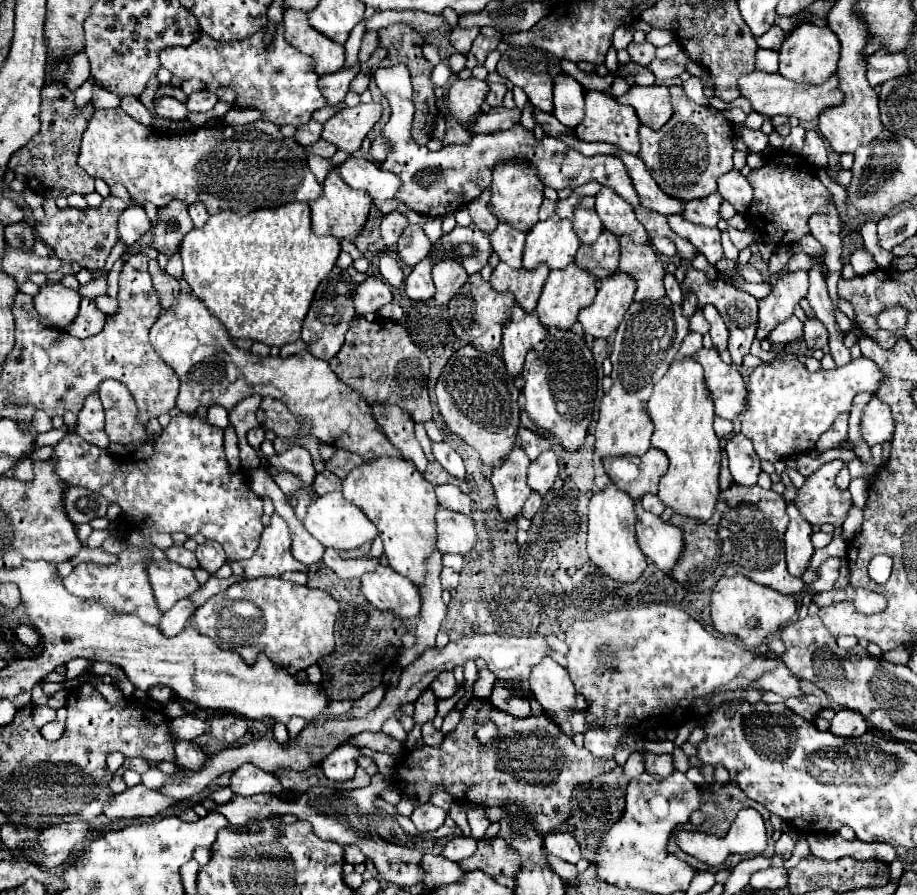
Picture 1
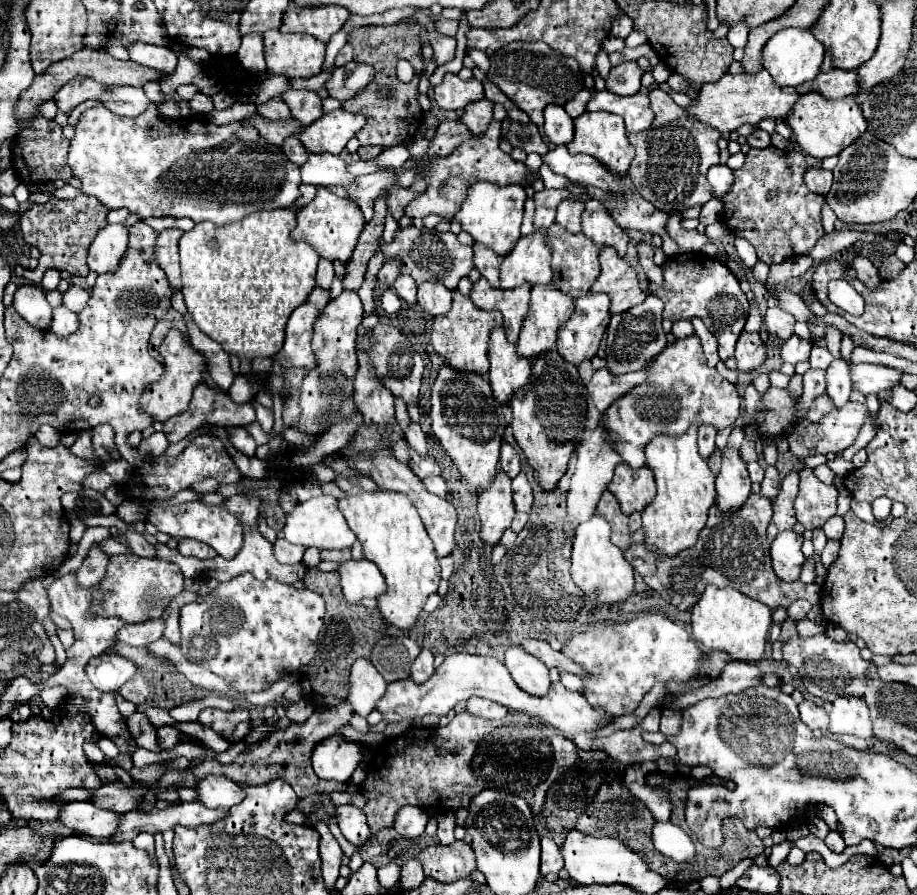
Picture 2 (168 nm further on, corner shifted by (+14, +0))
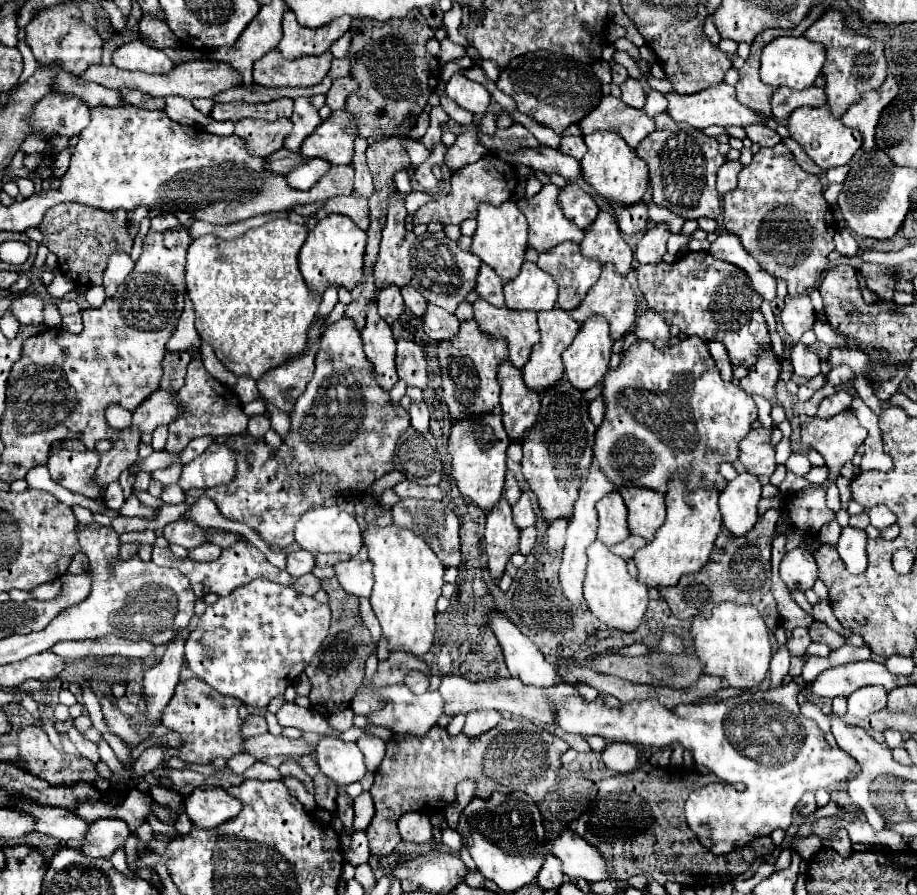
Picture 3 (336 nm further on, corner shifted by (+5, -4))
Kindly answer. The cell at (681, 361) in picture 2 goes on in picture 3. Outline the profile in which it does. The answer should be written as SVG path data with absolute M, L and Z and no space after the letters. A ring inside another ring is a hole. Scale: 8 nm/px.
M687 337L665 349L657 349L649 341L635 341L625 351L619 367L609 369L603 377L601 397L605 401L605 417L595 431L593 455L617 489L635 485L667 493L667 483L677 473L691 491L711 487L723 491L727 481L719 473L719 465L737 461L739 441L751 431L753 421L757 421L755 401L741 387L721 379L707 343L695 337Z

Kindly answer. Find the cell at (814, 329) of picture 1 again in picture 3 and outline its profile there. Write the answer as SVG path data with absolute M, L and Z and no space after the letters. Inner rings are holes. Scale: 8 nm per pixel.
M797 343L791 351L791 363L793 369L799 377L807 377L813 379L819 375L819 357L815 353L811 353L805 345Z

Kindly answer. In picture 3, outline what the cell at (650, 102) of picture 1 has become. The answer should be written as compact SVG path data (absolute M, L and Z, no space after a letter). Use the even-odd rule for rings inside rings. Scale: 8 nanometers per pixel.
M603 97L599 107L587 115L587 119L579 121L581 135L591 135L595 131L617 131L625 143L631 149L637 149L637 145L655 129L655 121L645 115L643 109L627 107L621 99L615 97Z

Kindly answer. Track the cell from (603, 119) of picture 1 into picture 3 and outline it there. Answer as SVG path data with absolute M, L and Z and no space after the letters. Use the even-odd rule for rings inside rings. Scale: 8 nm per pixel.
M615 131L591 133L585 137L585 145L587 145L587 153L581 159L581 175L595 189L595 193L607 205L629 207L629 205L639 203L647 189L647 181L649 181L645 161L641 161L635 155L635 151L631 151L627 143L623 143L623 139L615 135Z

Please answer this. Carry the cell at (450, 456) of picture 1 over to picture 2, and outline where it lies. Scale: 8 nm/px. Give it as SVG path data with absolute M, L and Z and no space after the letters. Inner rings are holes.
M410 423L410 427L408 427L408 431L404 433L404 437L406 437L408 445L410 445L416 453L420 453L420 455L428 455L426 435L422 433L422 429L420 429L418 423Z

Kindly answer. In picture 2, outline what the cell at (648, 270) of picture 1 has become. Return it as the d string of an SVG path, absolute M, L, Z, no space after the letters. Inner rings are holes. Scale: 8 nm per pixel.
M602 247L600 251L600 277L592 285L592 291L602 291L610 295L610 311L620 313L628 311L630 307L642 303L646 299L646 293L640 287L638 275L634 267L620 257L614 247Z

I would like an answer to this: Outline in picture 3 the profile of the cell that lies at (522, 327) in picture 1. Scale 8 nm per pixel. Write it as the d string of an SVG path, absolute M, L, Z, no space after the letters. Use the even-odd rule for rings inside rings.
M509 361L499 367L497 375L501 387L503 425L511 441L523 441L525 433L535 425L539 413L539 393L527 391L521 371L511 367Z

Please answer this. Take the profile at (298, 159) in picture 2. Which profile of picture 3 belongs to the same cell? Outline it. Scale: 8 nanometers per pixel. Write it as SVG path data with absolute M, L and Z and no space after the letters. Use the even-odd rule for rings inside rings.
M279 149L275 153L271 153L265 161L265 169L275 173L275 175L287 175L287 171L291 171L293 167L297 167L303 161L303 157L299 153L291 153L287 149Z

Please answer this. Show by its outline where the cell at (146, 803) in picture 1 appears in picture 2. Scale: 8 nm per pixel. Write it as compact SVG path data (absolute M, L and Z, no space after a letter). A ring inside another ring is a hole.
M92 801L66 803L58 819L66 827L84 835L92 835L96 839L112 837L120 825L120 813L112 809L102 809Z

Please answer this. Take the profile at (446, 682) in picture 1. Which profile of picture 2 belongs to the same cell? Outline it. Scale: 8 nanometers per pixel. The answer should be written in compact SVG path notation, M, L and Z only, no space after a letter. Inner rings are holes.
M422 647L422 653L414 659L414 663L412 663L412 671L410 671L410 677L412 677L414 683L424 683L426 679L432 677L432 673L434 673L434 665L432 665L432 661L434 661L432 651L426 649L426 647Z

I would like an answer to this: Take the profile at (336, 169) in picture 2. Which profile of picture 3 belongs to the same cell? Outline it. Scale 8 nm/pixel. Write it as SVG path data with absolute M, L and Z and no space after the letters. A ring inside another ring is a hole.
M305 159L301 165L291 169L285 179L287 179L289 187L307 191L329 171L329 167L331 165L325 159Z

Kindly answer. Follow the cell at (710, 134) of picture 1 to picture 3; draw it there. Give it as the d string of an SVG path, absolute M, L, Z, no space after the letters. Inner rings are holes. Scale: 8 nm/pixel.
M667 113L655 117L655 131L647 135L635 153L649 167L649 181L653 187L653 201L683 219L715 219L721 213L721 199L715 189L715 177L725 157L719 153L719 143L703 135L695 127L675 123Z

